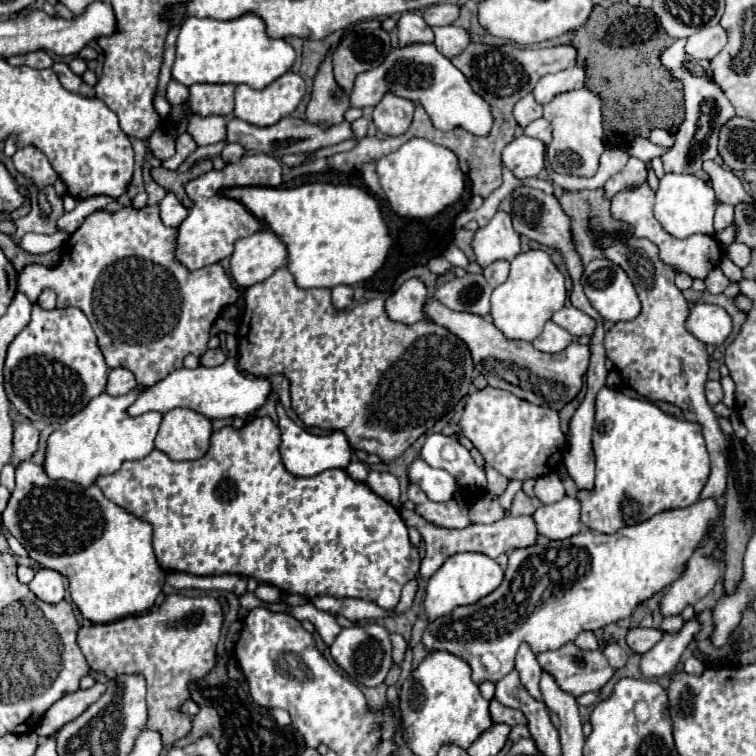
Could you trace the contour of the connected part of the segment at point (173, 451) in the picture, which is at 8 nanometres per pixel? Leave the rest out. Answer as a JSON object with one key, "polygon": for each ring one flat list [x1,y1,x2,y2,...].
{"polygon":[[171,409,163,415,161,427,155,437,155,449,167,453,173,461,193,461,207,453,211,437,211,421,191,409]]}

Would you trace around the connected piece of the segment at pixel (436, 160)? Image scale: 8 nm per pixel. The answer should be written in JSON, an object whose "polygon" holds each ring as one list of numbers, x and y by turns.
{"polygon":[[409,139,391,155,377,161,377,175,391,209,401,217,433,217,453,205,465,191,465,173,459,167,457,155,427,139]]}

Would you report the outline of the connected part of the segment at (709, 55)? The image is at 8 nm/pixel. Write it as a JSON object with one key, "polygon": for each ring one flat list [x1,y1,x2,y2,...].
{"polygon":[[713,25,709,29,701,29,699,33,691,35,687,39,685,51,691,59,711,61,725,47,725,41,727,41,725,29,721,29,721,25]]}

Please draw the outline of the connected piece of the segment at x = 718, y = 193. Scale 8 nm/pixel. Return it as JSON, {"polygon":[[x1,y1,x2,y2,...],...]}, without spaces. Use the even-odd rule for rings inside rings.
{"polygon":[[705,161,705,167,707,167,707,173,709,173,711,183,713,183,717,203,737,205,739,201,755,201,749,195,745,195,745,189,743,189,741,181,733,175,733,171,723,169,713,161]]}

